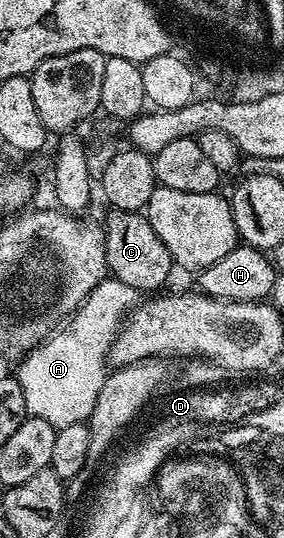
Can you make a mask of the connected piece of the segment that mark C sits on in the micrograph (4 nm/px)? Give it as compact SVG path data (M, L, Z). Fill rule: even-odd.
M112 210L105 222L105 253L107 254L107 270L114 278L129 285L140 293L155 293L171 275L173 260L169 249L161 242L161 237L153 233L153 225L149 225L146 214L138 211Z

